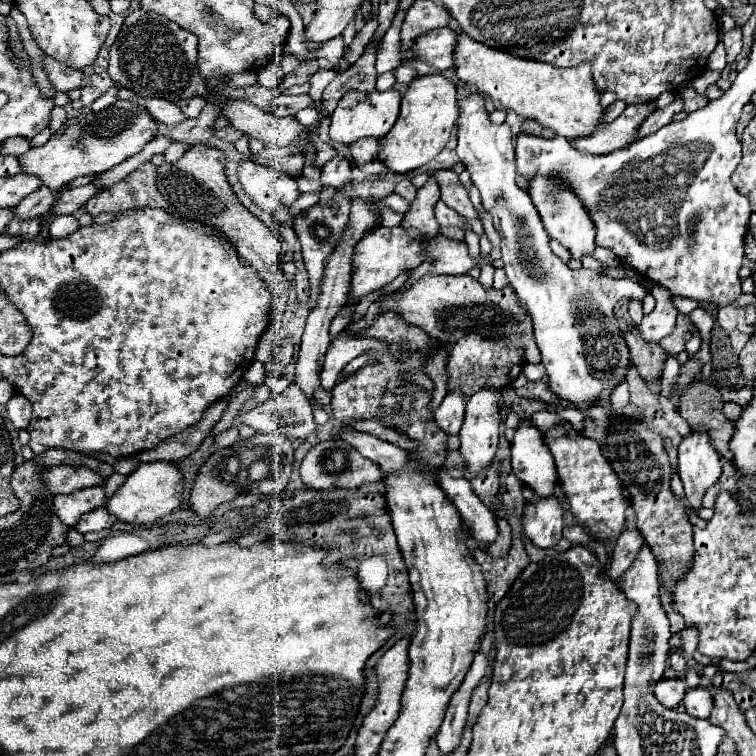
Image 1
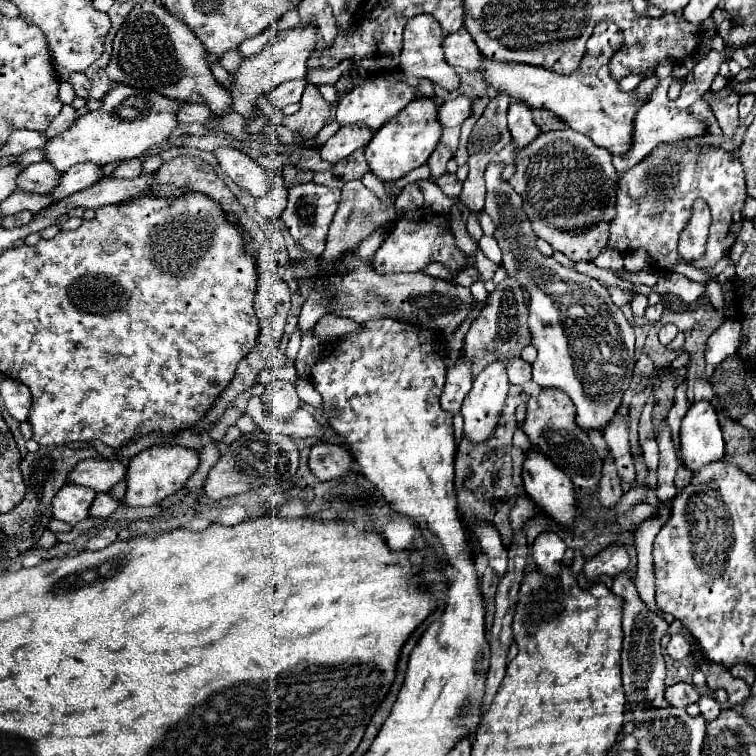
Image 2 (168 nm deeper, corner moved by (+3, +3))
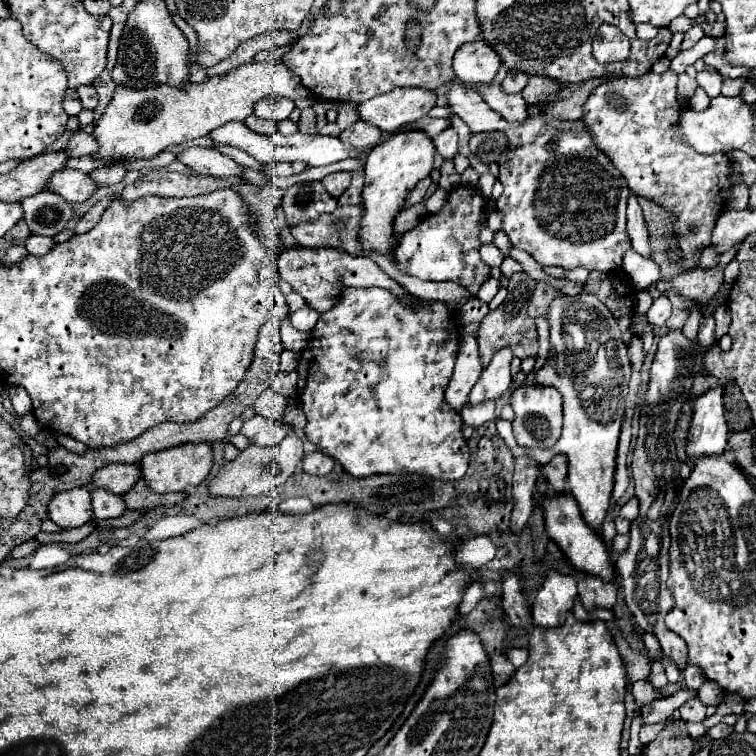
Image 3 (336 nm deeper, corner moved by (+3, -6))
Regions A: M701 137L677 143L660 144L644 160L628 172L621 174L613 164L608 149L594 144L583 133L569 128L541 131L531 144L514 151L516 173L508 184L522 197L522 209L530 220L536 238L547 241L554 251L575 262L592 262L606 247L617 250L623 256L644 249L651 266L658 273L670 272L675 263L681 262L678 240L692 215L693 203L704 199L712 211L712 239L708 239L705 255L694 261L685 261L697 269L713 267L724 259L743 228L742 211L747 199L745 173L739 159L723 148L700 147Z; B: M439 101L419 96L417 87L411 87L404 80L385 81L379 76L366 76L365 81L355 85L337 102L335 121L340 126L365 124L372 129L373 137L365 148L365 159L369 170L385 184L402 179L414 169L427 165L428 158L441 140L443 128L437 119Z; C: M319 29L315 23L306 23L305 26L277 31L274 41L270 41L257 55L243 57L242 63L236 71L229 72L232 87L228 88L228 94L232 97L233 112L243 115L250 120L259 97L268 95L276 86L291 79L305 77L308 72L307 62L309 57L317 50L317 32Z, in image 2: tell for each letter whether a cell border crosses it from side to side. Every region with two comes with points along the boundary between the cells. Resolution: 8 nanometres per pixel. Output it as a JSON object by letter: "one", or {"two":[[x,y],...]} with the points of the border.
{"A":{"two":[[620,173],[617,180],[614,204],[616,212],[608,224],[607,246]]},"B":{"two":[[419,96],[408,102],[397,114],[373,132]]},"C":"one"}

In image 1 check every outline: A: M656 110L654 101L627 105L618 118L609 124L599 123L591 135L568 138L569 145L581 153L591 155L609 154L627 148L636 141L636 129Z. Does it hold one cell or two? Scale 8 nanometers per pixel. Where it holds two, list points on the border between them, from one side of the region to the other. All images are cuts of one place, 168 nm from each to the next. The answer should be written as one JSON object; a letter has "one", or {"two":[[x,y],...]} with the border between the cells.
{"A":"one"}

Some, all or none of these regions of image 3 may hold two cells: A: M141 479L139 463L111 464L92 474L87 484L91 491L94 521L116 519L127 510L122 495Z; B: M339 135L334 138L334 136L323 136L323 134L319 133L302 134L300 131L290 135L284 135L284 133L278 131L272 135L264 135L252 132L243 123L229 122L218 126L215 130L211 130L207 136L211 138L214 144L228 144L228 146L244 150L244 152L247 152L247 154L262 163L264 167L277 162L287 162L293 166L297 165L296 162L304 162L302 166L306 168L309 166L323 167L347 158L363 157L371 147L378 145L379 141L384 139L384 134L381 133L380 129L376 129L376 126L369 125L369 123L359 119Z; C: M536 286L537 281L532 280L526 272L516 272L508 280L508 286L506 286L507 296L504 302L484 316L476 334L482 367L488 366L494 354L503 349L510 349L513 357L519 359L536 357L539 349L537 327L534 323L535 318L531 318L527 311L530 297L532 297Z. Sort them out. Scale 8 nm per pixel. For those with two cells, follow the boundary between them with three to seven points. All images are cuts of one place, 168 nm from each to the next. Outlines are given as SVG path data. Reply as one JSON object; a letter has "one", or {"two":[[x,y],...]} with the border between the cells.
{"A":{"two":[[91,491],[96,488],[102,488],[121,495]]},"B":{"two":[[337,136],[342,142],[353,148],[358,156]]},"C":"one"}

